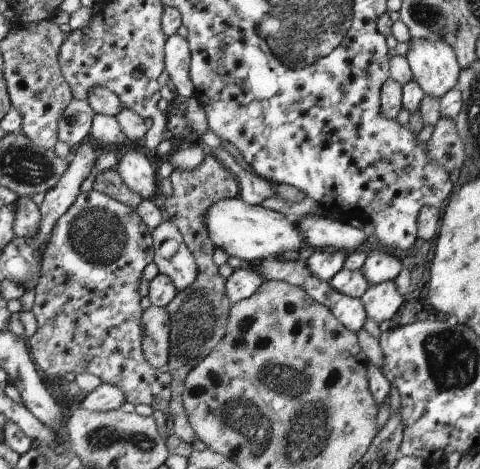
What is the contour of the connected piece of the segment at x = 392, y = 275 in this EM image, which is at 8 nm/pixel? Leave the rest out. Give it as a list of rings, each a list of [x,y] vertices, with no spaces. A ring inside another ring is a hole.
[[[374,249],[368,254],[361,271],[367,277],[369,284],[394,281],[404,265],[393,254],[380,249]]]

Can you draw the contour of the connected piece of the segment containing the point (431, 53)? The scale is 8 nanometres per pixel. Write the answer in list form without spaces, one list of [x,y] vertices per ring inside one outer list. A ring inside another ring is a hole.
[[[415,39],[409,43],[410,49],[405,57],[424,94],[439,99],[458,87],[461,68],[453,47],[446,40]]]

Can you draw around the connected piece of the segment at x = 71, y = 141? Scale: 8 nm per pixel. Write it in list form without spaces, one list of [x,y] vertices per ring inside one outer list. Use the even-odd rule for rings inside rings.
[[[74,99],[65,109],[59,125],[59,140],[75,149],[89,135],[96,113],[88,101]]]

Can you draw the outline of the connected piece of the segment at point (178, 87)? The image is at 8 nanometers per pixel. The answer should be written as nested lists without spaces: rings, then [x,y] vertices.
[[[177,33],[169,36],[166,55],[169,79],[172,80],[174,90],[178,92],[178,99],[183,102],[195,94],[195,85],[192,84],[190,75],[191,48],[187,39]]]

